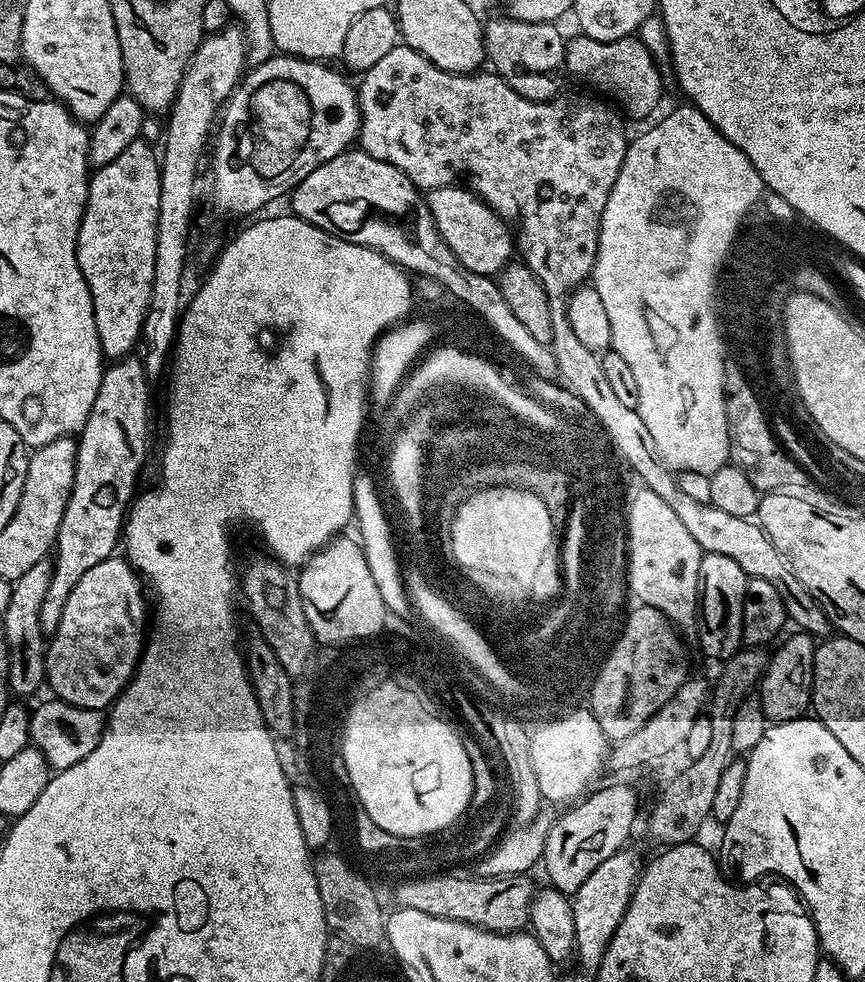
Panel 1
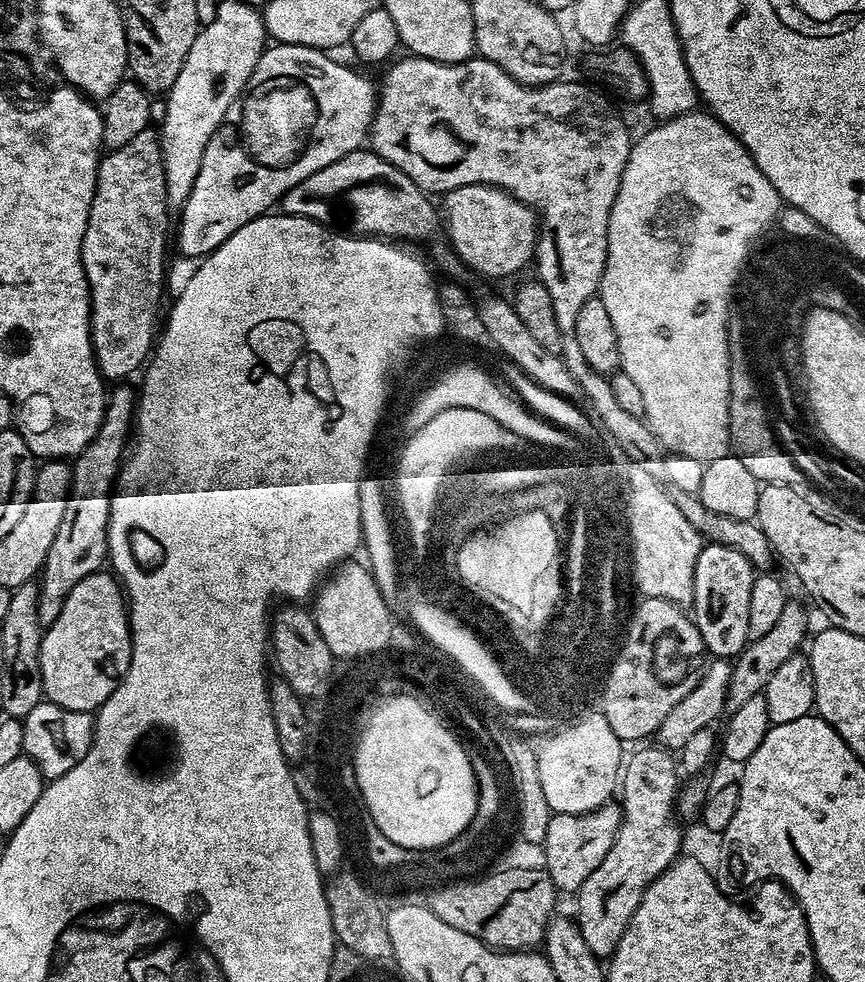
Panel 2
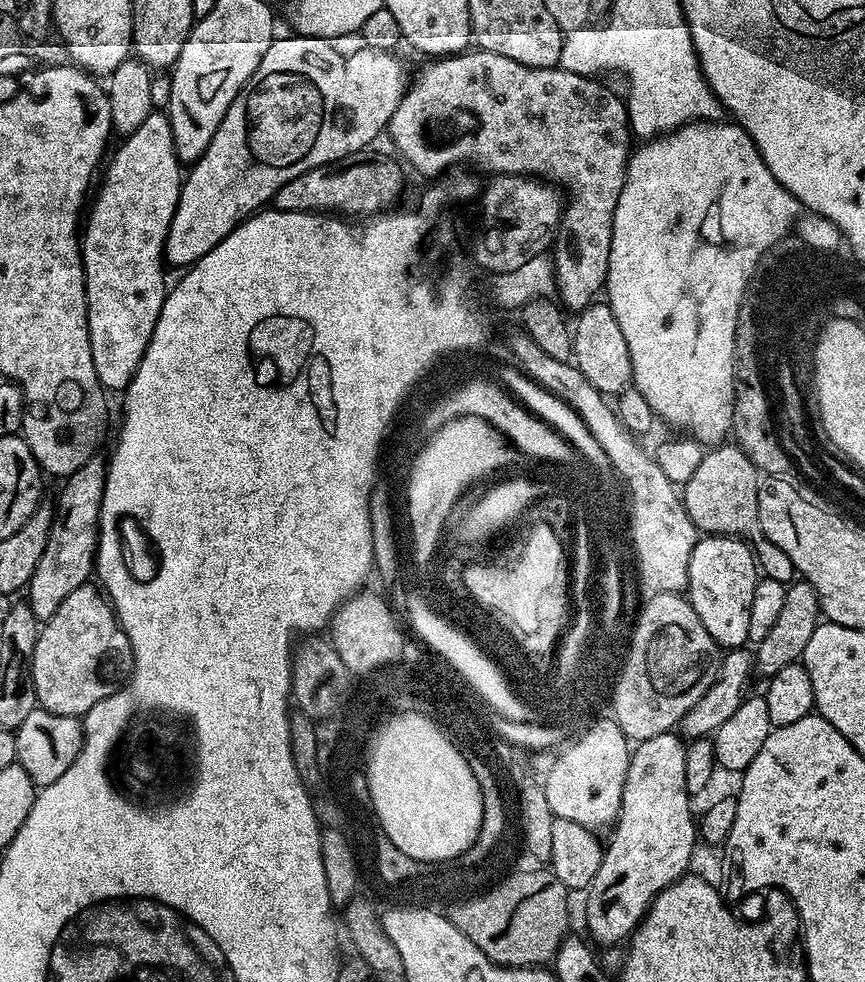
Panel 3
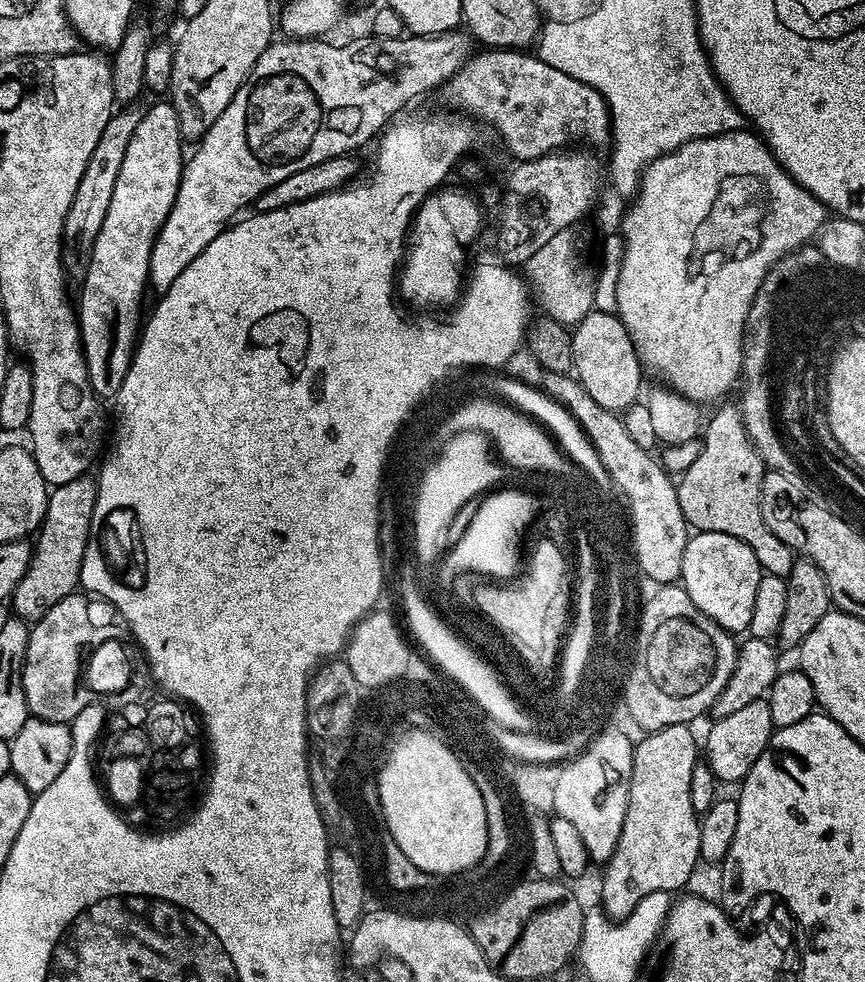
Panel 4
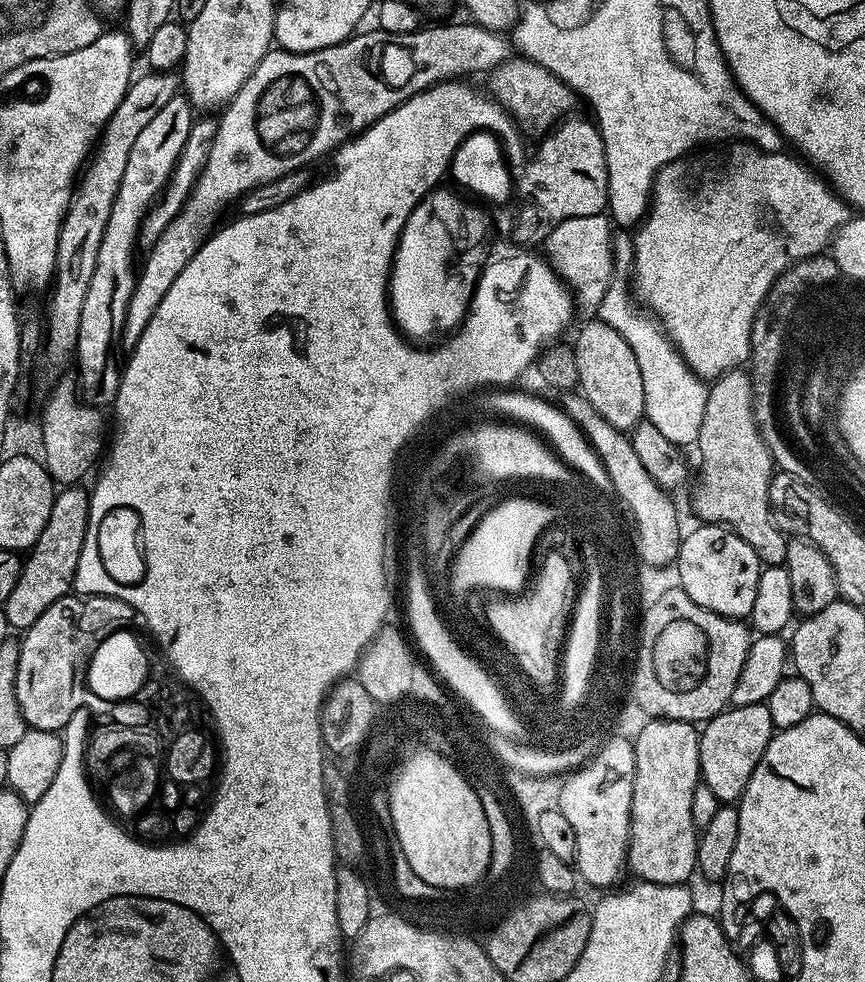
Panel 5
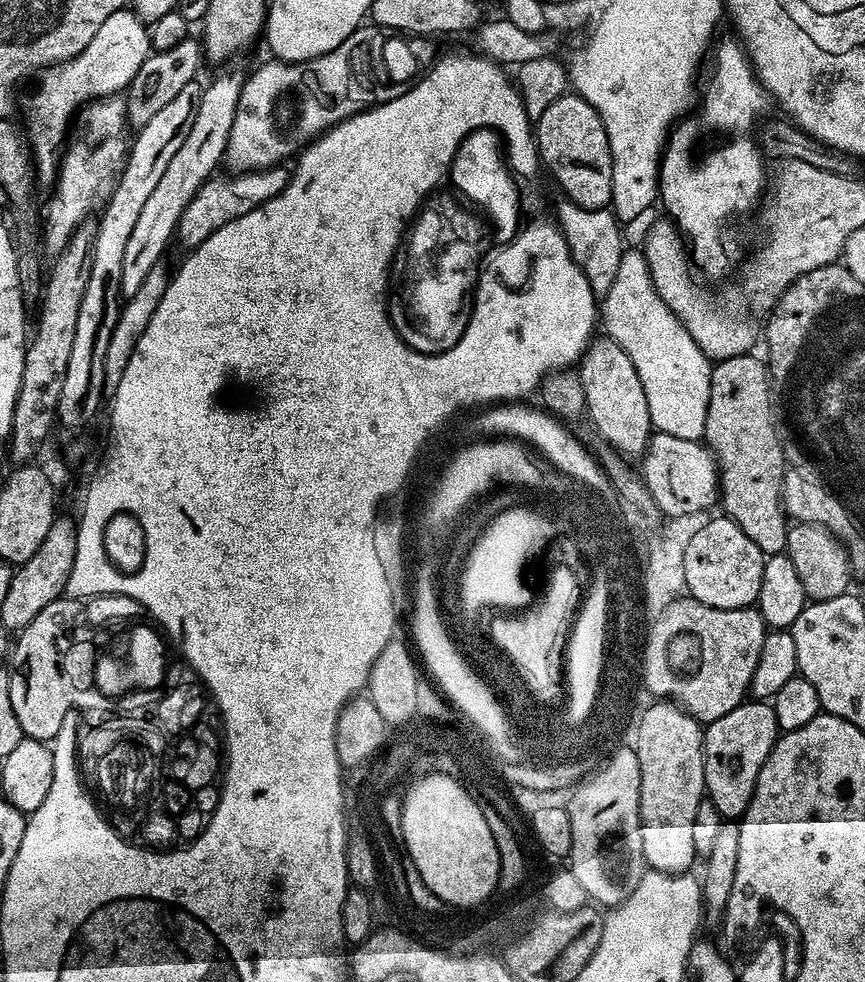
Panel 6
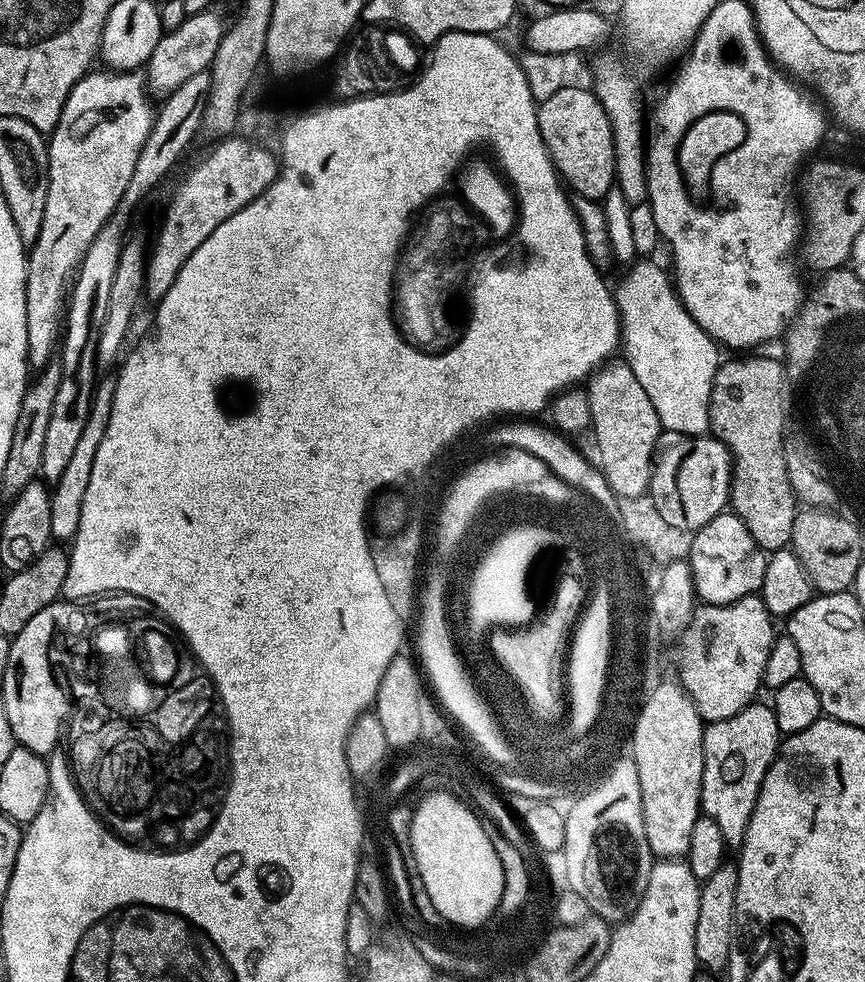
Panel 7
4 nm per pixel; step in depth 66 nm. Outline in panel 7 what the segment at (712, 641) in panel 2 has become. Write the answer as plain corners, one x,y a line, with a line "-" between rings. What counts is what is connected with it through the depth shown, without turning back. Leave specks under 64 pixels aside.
725,510
718,513
691,539
686,559
692,571
696,595
703,603
732,604
735,600
759,593
762,578
766,578
768,556
758,542
750,538
750,530
746,530
742,518
738,518
735,512

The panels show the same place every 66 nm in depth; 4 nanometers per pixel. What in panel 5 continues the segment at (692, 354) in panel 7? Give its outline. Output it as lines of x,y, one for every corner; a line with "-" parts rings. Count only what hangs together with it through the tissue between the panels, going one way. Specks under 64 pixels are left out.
616,230
612,233
612,244
613,276
606,287
606,294
602,297
598,319
606,322
606,326
614,326
614,330
618,330
618,334
622,334
626,342
630,342
634,358
638,358
638,371
642,374
644,391
644,414
647,420
654,422
654,427
677,446
695,445
698,430
702,430
702,413
706,411
709,385
680,357
679,348
668,337
663,324
647,307
638,303
630,287
634,262
633,237
627,231

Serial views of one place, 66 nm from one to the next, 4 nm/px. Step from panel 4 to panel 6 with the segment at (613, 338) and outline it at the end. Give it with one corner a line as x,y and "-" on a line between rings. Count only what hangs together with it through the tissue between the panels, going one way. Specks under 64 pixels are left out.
593,339
578,361
578,371
586,394
587,419
592,419
597,434
604,438
603,443
625,458
643,457
654,429
650,406
646,406
646,390
642,390
638,370
634,370
634,362
630,362
626,350
613,340

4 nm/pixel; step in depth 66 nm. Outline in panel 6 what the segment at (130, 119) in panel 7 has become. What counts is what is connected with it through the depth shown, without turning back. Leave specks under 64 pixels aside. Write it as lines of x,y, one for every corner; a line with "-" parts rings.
120,96
96,98
85,103
75,117
66,147
59,157
58,175
54,181
56,193
48,204
48,213
44,212
42,216
42,248
45,253
59,254
81,224
111,196
124,172
129,147
130,125
125,101

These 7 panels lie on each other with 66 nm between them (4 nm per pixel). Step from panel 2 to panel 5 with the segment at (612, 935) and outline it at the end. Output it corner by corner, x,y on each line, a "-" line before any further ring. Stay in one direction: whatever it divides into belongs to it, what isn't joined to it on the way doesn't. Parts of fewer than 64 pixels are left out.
652,718
634,736
634,794
632,795
632,833
628,843
628,868
640,882
684,884
691,881
696,866
698,829
690,818
694,790
702,782
700,775
700,732
686,720

